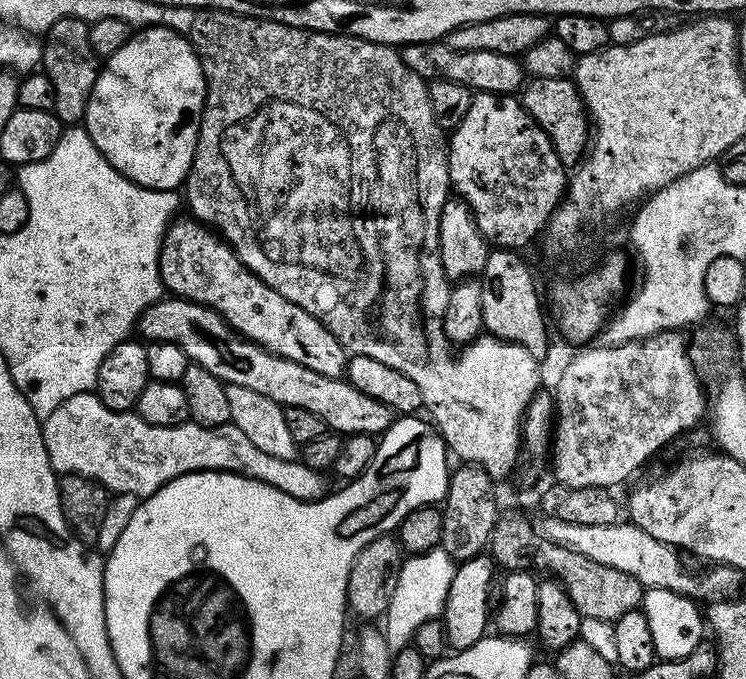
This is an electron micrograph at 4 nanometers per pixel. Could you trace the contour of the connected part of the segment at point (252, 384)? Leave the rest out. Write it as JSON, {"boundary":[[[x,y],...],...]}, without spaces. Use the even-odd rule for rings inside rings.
{"boundary":[[[161,298],[140,315],[138,332],[149,341],[174,342],[186,350],[189,361],[200,364],[225,384],[246,386],[285,407],[310,410],[322,418],[325,427],[344,436],[383,435],[393,425],[393,409],[358,390],[347,379],[318,374],[292,359],[286,359],[241,336],[212,308],[197,300]]]}

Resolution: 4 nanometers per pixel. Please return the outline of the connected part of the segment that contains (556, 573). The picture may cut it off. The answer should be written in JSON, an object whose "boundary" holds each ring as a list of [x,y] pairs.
{"boundary":[[[541,539],[540,561],[536,568],[540,574],[551,574],[570,594],[574,606],[581,617],[602,618],[614,622],[622,618],[622,614],[635,612],[641,607],[645,589],[630,574],[622,574],[622,570],[614,570],[614,566],[602,566],[602,562],[594,562],[586,558],[586,554],[578,554],[572,548],[556,544],[552,540]]]}

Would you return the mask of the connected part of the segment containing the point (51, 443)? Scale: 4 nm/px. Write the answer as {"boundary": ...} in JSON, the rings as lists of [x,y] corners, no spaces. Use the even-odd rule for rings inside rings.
{"boundary":[[[92,392],[66,398],[54,414],[43,417],[42,431],[50,466],[58,474],[75,474],[96,480],[109,493],[129,492],[138,498],[152,496],[162,486],[191,472],[233,472],[274,486],[299,500],[319,499],[323,475],[300,460],[276,458],[255,446],[232,423],[205,428],[203,424],[154,426],[135,411],[115,412]]]}

